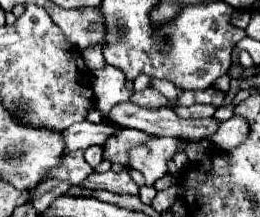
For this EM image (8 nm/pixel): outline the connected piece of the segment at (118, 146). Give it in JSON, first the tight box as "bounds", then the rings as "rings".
{"bounds":[103,130,151,164],"rings":[[[121,130],[117,134],[113,134],[105,144],[103,144],[103,160],[109,160],[111,164],[127,164],[129,160],[129,148],[133,148],[135,144],[143,144],[145,140],[149,140],[151,136],[147,136],[145,132],[137,132],[137,130]]]}

